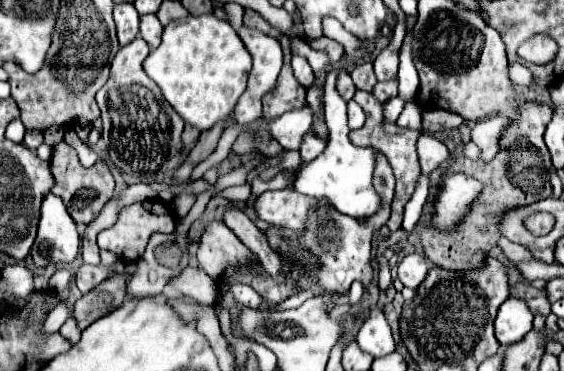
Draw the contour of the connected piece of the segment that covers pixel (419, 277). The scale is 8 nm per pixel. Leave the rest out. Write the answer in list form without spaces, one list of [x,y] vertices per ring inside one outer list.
[[[407,254],[397,266],[397,276],[403,282],[403,286],[415,290],[419,282],[423,282],[423,278],[427,276],[427,270],[429,262],[423,254]]]

